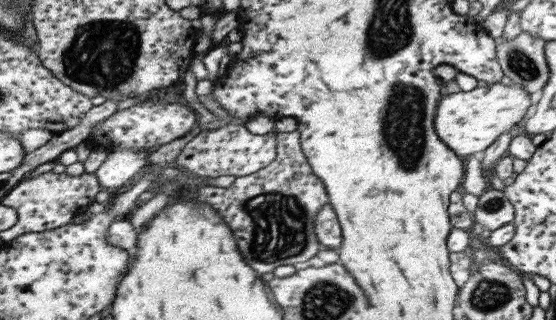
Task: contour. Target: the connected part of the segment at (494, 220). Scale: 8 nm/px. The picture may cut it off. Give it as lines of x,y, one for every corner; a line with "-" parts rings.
486,188
478,197
477,206
471,214
473,223
479,223
487,231
493,231
512,221
514,209
503,192

